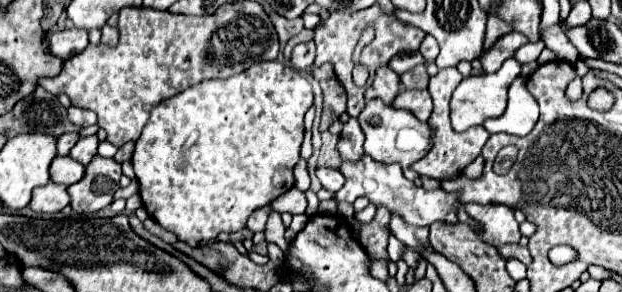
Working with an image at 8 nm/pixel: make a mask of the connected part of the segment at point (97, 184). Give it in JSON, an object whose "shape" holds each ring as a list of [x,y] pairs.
{"shape":[[[95,156],[87,168],[83,180],[69,186],[71,208],[79,214],[97,212],[111,204],[113,194],[119,190],[121,164],[113,158]]]}

